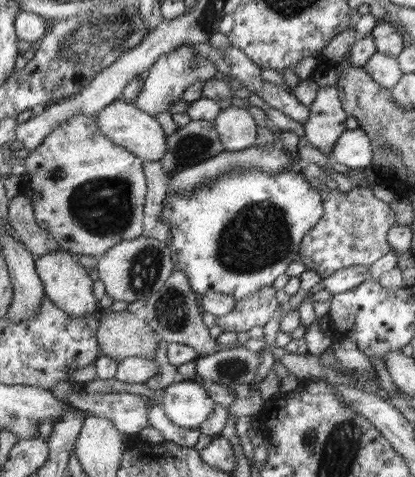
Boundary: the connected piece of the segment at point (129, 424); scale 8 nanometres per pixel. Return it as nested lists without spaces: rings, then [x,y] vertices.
[[[70,380],[57,383],[50,389],[58,399],[69,401],[72,407],[94,417],[110,419],[122,434],[134,434],[148,427],[150,399],[134,393],[94,393],[76,391]]]

